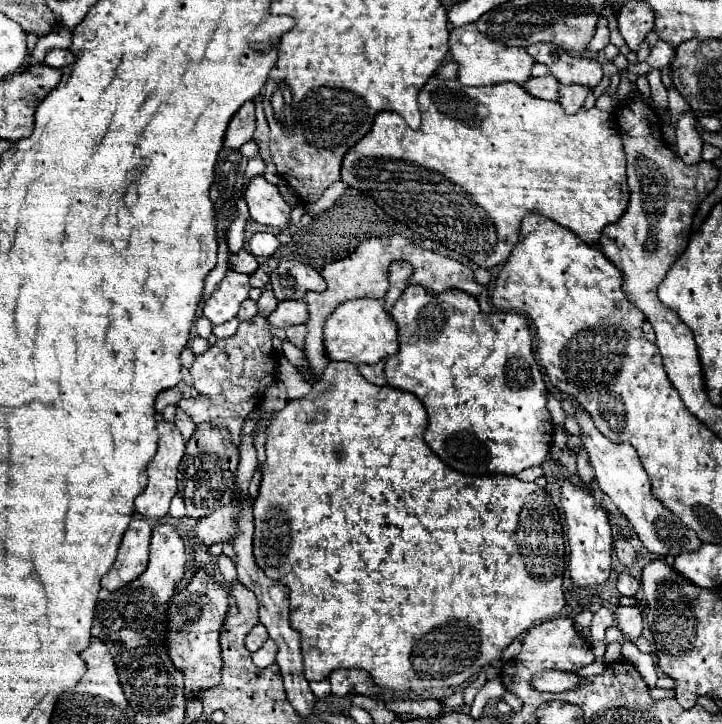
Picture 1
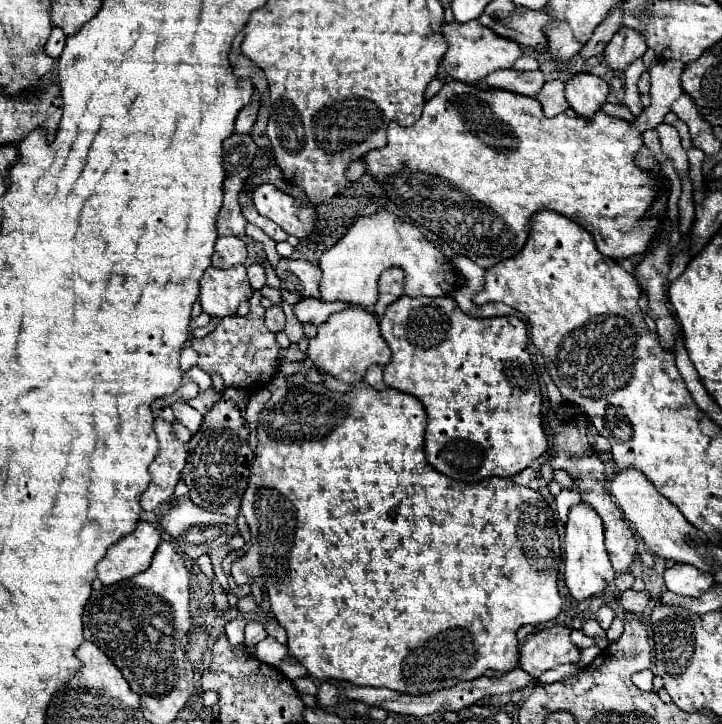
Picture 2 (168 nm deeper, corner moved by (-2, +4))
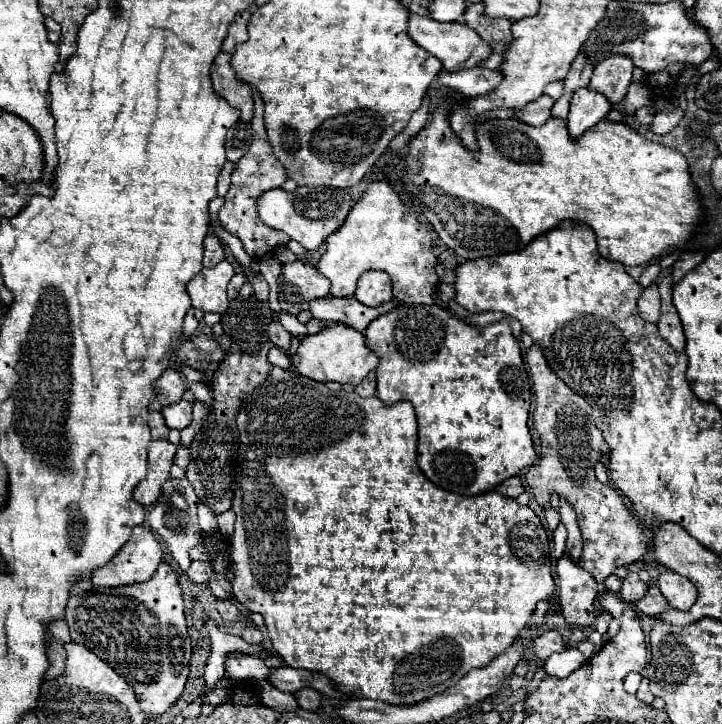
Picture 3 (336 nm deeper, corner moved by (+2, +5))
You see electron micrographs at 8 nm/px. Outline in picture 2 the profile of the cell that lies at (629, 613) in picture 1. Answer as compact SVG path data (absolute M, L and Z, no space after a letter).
M627 589L621 593L619 597L619 605L623 609L627 609L629 613L643 613L645 607L649 603L649 593L647 591L635 591L635 589Z

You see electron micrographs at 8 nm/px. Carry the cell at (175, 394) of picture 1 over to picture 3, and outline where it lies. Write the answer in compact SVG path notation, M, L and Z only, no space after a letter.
M169 368L169 370L165 370L163 376L157 380L157 386L155 386L155 388L159 390L159 394L157 394L157 398L151 402L149 408L151 408L151 410L161 410L163 406L181 400L183 392L185 392L185 388L187 388L187 378L185 378L181 372Z

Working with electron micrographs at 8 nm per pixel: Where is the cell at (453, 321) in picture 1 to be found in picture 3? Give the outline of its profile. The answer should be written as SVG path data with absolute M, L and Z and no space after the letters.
M401 304L373 320L365 330L365 338L371 350L381 358L377 364L377 396L385 404L409 400L415 408L419 424L417 464L433 484L455 494L473 496L489 492L505 478L521 474L533 466L537 450L527 426L531 384L525 372L521 346L507 320L477 328L437 304Z

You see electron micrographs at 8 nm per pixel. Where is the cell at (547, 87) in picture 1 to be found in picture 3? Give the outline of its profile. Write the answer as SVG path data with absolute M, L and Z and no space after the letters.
M469 68L469 70L457 70L457 72L439 72L439 84L451 88L453 92L459 92L461 96L475 98L475 96L485 96L493 92L503 82L503 74L499 70L489 70L489 68Z

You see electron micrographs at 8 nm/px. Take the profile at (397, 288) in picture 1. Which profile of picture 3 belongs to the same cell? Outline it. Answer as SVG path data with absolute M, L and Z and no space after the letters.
M365 272L361 280L357 282L357 292L355 298L361 300L365 306L379 306L385 302L393 300L393 290L391 290L391 280L385 272Z

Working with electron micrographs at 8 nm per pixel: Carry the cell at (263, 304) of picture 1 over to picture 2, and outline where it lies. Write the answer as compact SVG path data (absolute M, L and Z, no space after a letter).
M277 305L269 307L267 313L265 313L265 325L267 325L267 329L269 329L271 333L283 331L283 329L285 329L285 315L283 315L283 309L277 307Z

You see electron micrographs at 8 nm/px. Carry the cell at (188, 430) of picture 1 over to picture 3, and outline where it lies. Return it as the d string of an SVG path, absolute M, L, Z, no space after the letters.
M185 400L165 406L161 414L163 414L163 418L165 418L165 422L167 422L169 428L183 430L185 426L191 424L191 404L185 402Z

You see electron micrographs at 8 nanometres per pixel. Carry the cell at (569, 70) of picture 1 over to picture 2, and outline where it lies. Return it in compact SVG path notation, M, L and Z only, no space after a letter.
M593 73L573 75L565 81L565 97L571 109L587 121L593 119L593 115L607 103L607 95L609 85Z

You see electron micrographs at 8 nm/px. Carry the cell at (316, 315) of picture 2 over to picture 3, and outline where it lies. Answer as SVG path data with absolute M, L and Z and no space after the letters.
M317 298L311 300L309 310L313 314L313 318L323 320L323 322L343 322L353 326L355 330L363 332L371 320L375 320L377 316L389 312L393 306L397 306L399 300L391 300L389 304L381 304L377 308L369 308L365 304L361 304L355 298Z

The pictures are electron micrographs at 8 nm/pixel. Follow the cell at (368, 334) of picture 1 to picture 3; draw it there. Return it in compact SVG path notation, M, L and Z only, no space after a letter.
M327 324L317 334L305 336L299 344L295 356L291 356L293 366L299 374L317 380L317 382L341 382L341 384L359 384L375 366L379 364L379 356L367 346L365 334L347 326L347 324Z

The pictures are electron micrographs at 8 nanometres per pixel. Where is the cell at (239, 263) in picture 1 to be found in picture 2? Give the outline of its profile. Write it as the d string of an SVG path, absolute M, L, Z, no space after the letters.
M217 237L215 253L211 257L215 267L227 269L237 263L245 263L247 259L247 247L239 237Z

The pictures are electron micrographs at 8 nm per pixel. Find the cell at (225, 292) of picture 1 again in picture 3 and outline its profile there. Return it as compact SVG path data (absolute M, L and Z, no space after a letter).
M223 260L213 268L203 268L189 284L187 292L191 296L193 308L203 312L219 312L223 314L229 306L227 284L235 274L231 262Z

